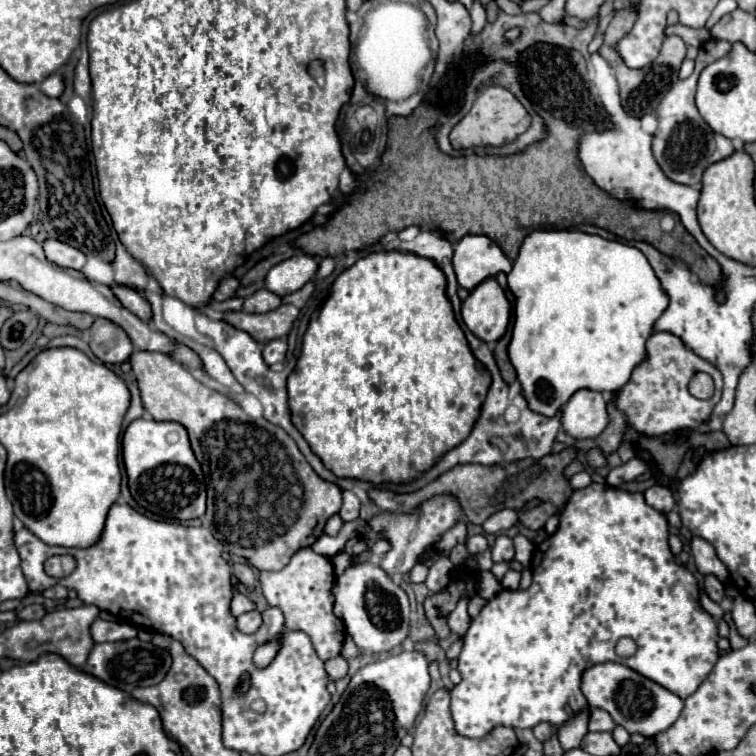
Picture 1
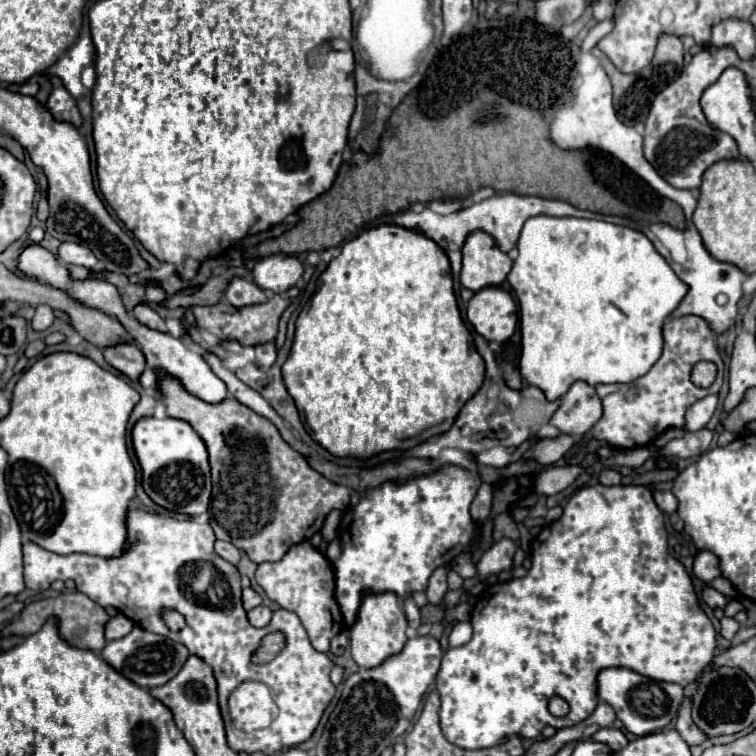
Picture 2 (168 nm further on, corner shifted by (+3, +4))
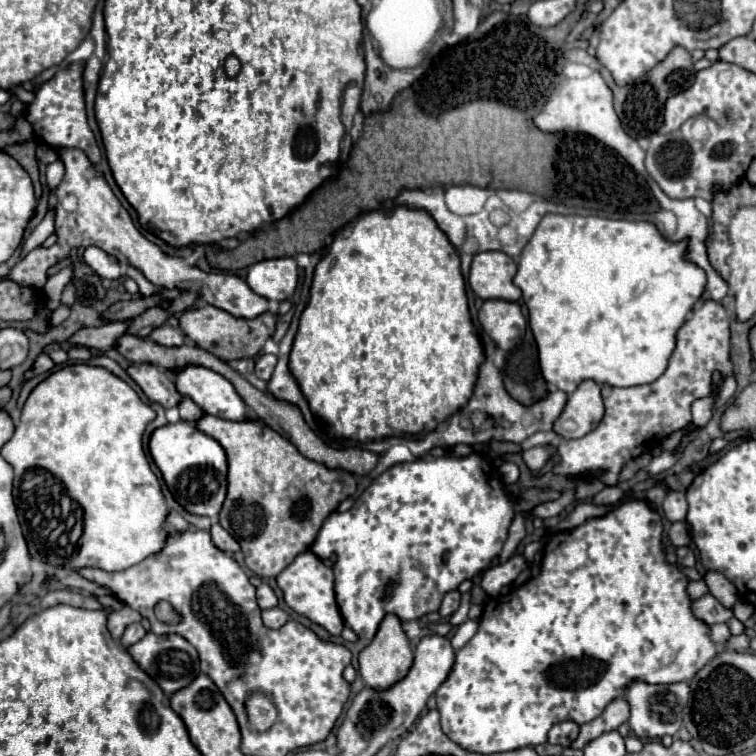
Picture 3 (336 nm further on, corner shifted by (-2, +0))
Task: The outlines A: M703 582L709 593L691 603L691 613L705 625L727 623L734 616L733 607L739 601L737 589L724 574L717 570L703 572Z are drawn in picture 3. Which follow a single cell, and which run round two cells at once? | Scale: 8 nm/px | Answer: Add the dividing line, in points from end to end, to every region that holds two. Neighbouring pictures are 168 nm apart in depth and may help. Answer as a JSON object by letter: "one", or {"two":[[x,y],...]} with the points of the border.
{"A":{"two":[[709,593],[723,605],[732,608]]}}

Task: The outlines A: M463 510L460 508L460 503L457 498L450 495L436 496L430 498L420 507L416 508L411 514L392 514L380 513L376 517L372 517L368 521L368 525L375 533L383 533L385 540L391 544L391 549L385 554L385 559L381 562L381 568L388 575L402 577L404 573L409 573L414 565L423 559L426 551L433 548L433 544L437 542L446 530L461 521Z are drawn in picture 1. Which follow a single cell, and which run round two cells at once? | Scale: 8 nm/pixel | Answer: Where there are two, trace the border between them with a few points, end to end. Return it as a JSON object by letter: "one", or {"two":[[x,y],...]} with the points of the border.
{"A":"one"}

